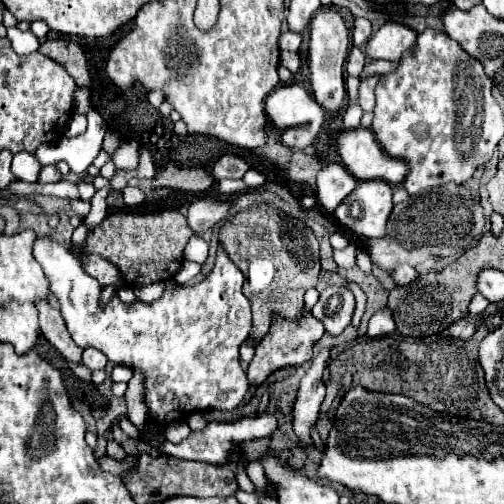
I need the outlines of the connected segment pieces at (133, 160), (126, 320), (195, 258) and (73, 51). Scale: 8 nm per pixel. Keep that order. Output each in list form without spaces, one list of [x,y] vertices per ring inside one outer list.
[[[124,140],[112,154],[112,162],[118,170],[136,170],[140,160],[140,144],[136,140]]]
[[[38,238],[34,242],[34,258],[42,266],[50,282],[50,292],[60,302],[60,312],[72,340],[80,348],[92,346],[102,350],[112,364],[126,366],[132,372],[142,370],[144,374],[142,400],[150,420],[154,420],[156,424],[174,424],[174,422],[184,422],[192,412],[204,412],[208,408],[232,412],[242,404],[244,396],[250,390],[250,384],[246,380],[246,372],[240,366],[238,350],[240,344],[250,334],[252,314],[250,314],[250,300],[242,292],[244,274],[230,262],[224,250],[218,250],[214,270],[200,284],[180,286],[176,284],[174,278],[170,278],[164,282],[162,298],[158,298],[152,304],[146,304],[142,300],[126,304],[118,296],[112,296],[106,306],[102,306],[102,286],[94,278],[90,278],[82,270],[80,262],[58,242],[52,242],[48,238]]]
[[[198,236],[190,238],[188,244],[186,244],[186,250],[184,250],[184,260],[204,264],[206,258],[208,258],[208,244]]]
[[[46,40],[38,48],[40,54],[50,56],[52,60],[60,62],[66,66],[66,72],[74,78],[78,86],[88,86],[90,76],[88,76],[88,66],[86,66],[86,54],[82,52],[80,46],[66,42],[66,40]]]

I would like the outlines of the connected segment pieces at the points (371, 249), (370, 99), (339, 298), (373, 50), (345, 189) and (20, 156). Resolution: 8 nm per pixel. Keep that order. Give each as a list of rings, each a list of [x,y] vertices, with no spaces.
[[[448,184],[438,186],[418,196],[408,198],[392,208],[388,218],[386,236],[378,240],[366,240],[364,252],[370,256],[372,264],[376,264],[386,274],[392,274],[396,266],[410,264],[416,266],[432,256],[452,256],[458,250],[470,248],[478,242],[478,236],[484,232],[484,212],[480,208],[478,198],[464,186]]]
[[[376,74],[376,76],[368,76],[360,82],[360,106],[364,112],[374,110],[374,88],[378,86],[380,80],[382,80],[382,76]]]
[[[328,286],[312,308],[312,316],[324,324],[328,334],[338,336],[352,322],[354,308],[356,300],[348,288]]]
[[[386,22],[368,42],[366,54],[374,60],[402,60],[406,52],[412,52],[416,46],[418,32],[410,26],[396,22]]]
[[[336,162],[324,164],[316,178],[316,198],[326,212],[334,212],[334,208],[354,190],[358,180],[346,172],[344,166]]]
[[[18,152],[12,160],[12,174],[16,178],[22,178],[24,182],[36,182],[40,172],[40,164],[34,160],[34,154]]]

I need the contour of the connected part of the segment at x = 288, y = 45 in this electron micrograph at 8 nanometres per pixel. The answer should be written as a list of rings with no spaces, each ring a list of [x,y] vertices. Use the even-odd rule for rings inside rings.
[[[284,32],[280,36],[280,50],[296,50],[296,46],[300,46],[300,34],[296,32]]]

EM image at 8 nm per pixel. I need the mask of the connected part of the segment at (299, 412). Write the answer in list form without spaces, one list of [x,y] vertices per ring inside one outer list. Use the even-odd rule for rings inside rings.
[[[322,350],[314,360],[310,370],[306,372],[306,376],[300,382],[300,390],[298,390],[298,400],[294,404],[294,432],[298,434],[298,438],[304,444],[310,444],[310,428],[314,426],[318,412],[320,412],[320,404],[324,400],[326,394],[326,386],[322,382],[322,372],[326,368],[326,360],[330,356],[330,350]]]

